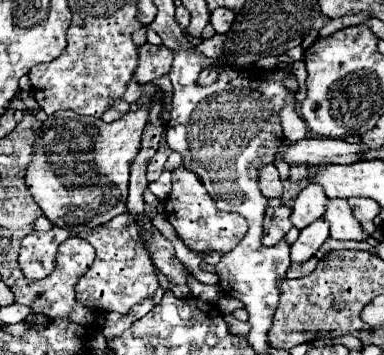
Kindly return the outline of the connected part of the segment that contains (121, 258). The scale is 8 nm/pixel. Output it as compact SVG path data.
M115 216L107 224L95 228L91 234L85 234L85 240L95 248L97 256L91 268L75 284L75 296L79 304L101 312L127 314L135 304L139 304L139 300L153 298L155 290L159 288L157 268L151 262L139 236L139 228L131 216Z

